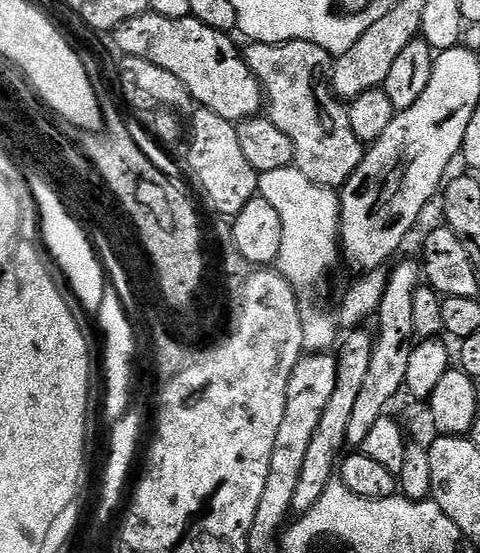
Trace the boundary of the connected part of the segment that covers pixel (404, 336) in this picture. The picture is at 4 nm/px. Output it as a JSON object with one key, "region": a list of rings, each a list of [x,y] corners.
{"region":[[[403,260],[395,269],[390,269],[385,286],[385,294],[381,298],[381,306],[377,313],[379,332],[375,336],[373,358],[369,360],[369,371],[365,374],[365,382],[361,382],[361,394],[357,403],[353,405],[353,415],[349,417],[347,431],[347,448],[362,449],[365,437],[377,418],[381,418],[388,411],[391,399],[405,388],[405,373],[409,367],[409,357],[413,354],[417,337],[413,330],[413,294],[417,294],[421,283],[421,268],[418,263]]]}

